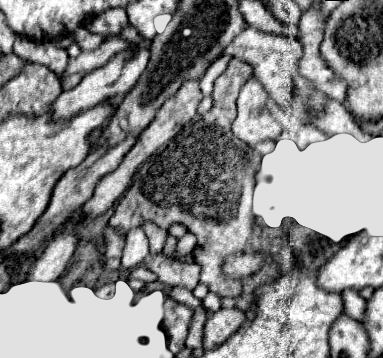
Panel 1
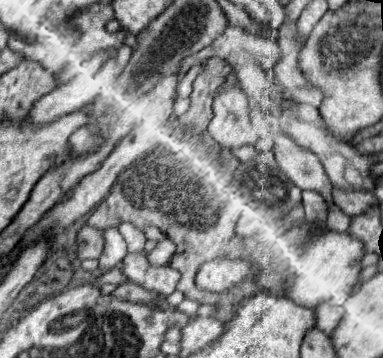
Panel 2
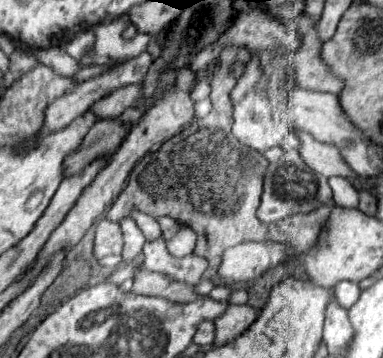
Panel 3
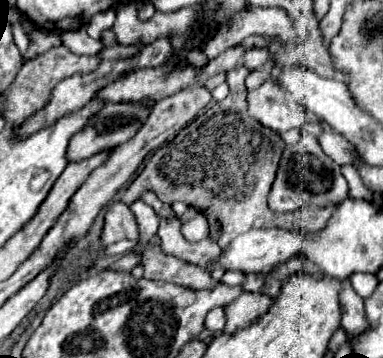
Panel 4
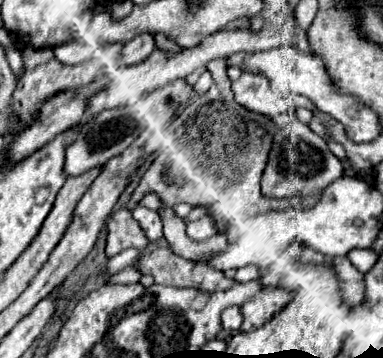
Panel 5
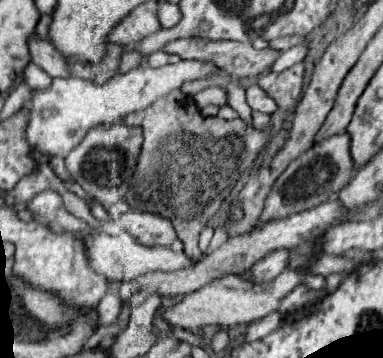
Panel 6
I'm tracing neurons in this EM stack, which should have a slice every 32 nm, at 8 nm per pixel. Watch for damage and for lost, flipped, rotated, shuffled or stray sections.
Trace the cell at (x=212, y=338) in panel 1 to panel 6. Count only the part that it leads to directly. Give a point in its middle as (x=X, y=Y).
(x=140, y=22)

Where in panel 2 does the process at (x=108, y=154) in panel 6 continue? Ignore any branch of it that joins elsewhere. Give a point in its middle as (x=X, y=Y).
(x=259, y=193)

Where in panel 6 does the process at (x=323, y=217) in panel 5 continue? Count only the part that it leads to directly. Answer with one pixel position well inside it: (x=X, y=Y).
(x=61, y=115)

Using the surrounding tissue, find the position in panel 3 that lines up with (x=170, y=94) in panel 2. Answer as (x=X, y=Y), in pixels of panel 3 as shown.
(x=190, y=94)

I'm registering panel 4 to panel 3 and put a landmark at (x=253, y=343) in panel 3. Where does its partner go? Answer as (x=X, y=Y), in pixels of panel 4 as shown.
(x=261, y=332)

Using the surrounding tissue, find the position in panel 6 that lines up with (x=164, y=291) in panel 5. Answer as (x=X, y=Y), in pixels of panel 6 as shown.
(x=242, y=35)

